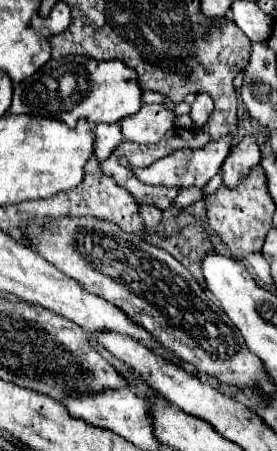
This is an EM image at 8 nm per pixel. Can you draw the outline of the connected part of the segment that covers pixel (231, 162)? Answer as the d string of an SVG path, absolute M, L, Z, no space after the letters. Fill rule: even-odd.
M245 136L225 158L223 162L223 184L227 184L229 188L233 188L239 180L243 180L249 170L259 164L261 160L261 150L255 144L253 136Z

